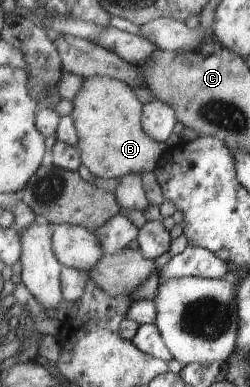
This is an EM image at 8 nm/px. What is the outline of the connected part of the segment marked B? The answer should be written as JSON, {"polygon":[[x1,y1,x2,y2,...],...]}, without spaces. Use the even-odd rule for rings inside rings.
{"polygon":[[101,75,84,79,83,88,78,90,73,102,71,116,74,118,78,132,79,142,76,145,79,147,82,163,95,178,120,179,133,173,143,176,145,173,153,173,157,168,161,157,170,148,165,142,157,142,145,132,142,126,143,112,143,102,137,98,132,86,126,82,111,77,102,77]]}

